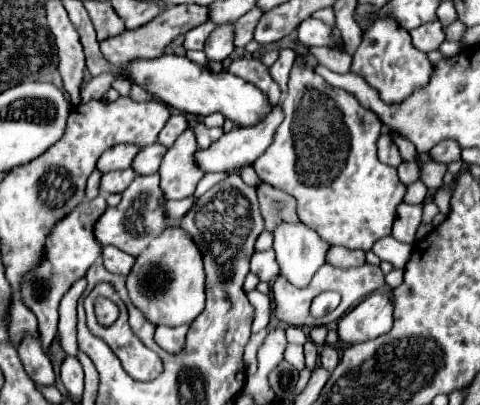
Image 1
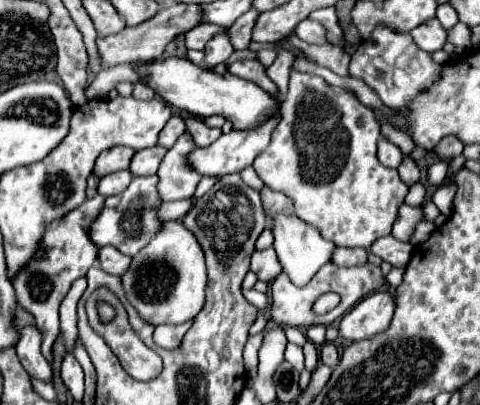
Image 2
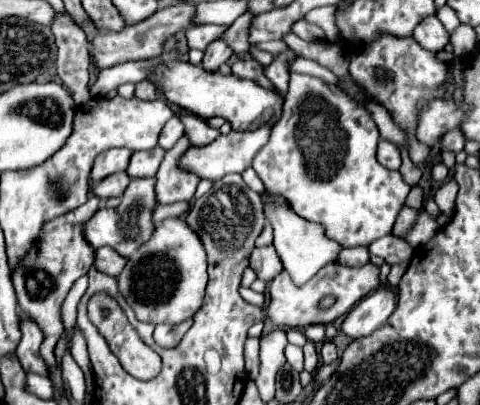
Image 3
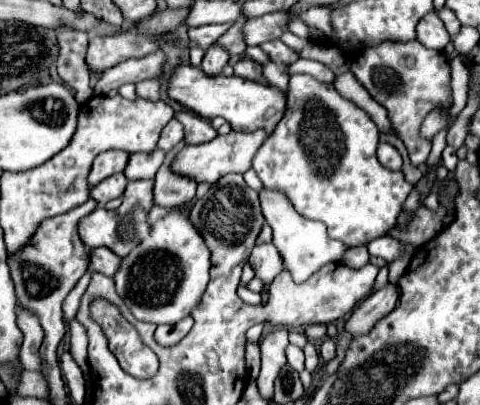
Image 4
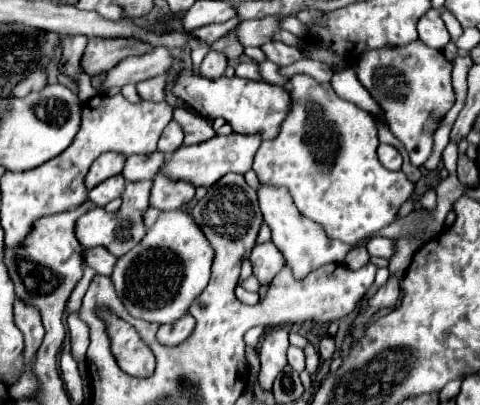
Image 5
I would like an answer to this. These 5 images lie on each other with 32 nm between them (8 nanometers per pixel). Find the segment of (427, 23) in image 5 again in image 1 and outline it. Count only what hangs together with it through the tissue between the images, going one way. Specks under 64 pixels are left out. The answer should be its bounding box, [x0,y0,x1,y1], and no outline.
[410,20,444,52]

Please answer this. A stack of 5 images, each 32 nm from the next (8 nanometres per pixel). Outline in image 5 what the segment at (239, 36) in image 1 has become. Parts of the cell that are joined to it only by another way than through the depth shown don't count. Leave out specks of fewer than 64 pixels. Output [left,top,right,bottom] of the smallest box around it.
[212,28,244,60]

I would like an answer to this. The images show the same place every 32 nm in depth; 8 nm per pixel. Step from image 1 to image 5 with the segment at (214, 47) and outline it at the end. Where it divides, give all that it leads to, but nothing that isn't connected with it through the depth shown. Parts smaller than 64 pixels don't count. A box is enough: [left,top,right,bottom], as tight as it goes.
[200,50,228,78]

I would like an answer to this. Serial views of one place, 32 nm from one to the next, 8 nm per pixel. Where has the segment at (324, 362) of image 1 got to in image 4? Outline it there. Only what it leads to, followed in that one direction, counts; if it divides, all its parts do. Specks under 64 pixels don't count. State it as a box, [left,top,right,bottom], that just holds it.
[320,338,336,362]

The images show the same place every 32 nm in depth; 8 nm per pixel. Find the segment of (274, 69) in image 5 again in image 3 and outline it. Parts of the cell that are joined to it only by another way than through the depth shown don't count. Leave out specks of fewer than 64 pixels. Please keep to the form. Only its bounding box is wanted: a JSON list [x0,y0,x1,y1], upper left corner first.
[264,54,290,96]

